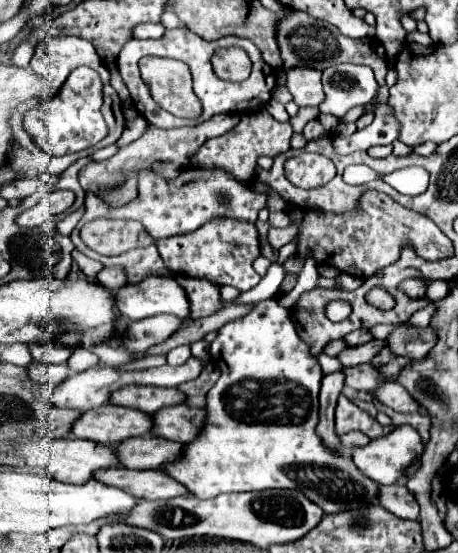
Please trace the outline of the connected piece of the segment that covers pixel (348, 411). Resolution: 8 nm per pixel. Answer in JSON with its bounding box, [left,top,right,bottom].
[335,395,395,437]

